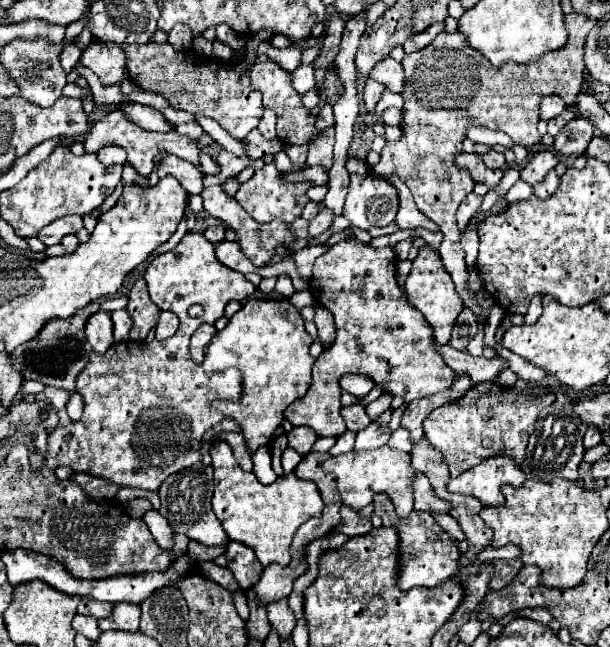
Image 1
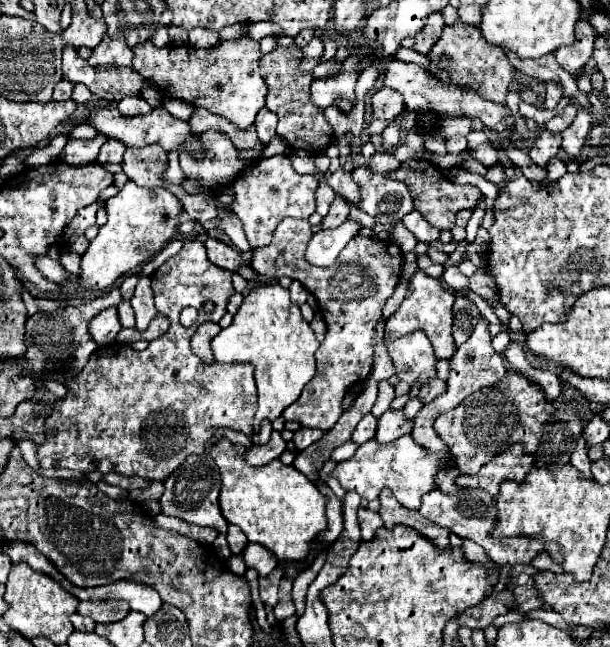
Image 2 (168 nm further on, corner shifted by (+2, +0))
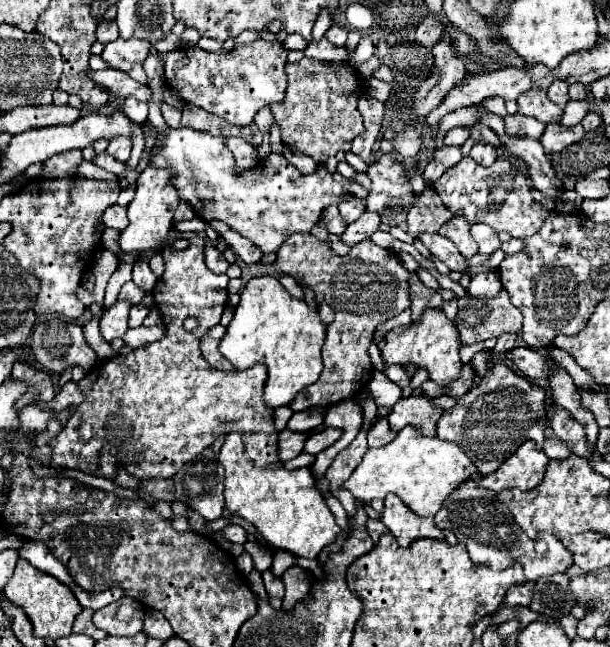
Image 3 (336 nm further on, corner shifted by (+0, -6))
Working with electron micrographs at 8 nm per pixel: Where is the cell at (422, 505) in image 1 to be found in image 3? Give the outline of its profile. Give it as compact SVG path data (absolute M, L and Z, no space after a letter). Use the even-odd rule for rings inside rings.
M475 481L459 485L447 499L447 503L435 515L435 523L441 529L449 529L457 535L461 543L467 545L467 551L475 563L491 565L493 569L507 569L515 563L523 565L527 581L539 577L565 573L573 565L571 551L555 539L551 533L539 533L537 539L529 539L515 523L511 511L501 503L491 489L479 487Z

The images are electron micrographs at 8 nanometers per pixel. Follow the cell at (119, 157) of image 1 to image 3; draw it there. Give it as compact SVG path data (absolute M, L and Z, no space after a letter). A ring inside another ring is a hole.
M117 135L115 139L109 141L109 147L107 147L105 153L113 155L115 159L119 159L119 161L125 163L125 161L129 159L129 155L131 155L131 147L133 147L131 137L127 137L127 135Z

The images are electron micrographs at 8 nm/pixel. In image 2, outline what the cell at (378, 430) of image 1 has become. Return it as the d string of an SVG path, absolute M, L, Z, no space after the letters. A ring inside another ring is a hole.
M389 409L379 417L375 441L381 443L381 445L389 443L389 441L395 441L401 435L409 435L411 427L413 427L413 421L403 415L403 409L399 409L399 411Z

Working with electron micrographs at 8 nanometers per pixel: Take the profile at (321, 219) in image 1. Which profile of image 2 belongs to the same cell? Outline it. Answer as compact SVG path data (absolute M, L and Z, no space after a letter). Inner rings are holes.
M337 197L337 199L331 203L329 213L323 217L323 221L321 221L321 229L339 227L339 225L347 219L347 213L349 213L349 207L347 207L345 199L343 199L343 197Z

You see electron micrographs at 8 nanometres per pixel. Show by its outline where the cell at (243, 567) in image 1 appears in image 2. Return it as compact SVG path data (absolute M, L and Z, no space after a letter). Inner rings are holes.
M257 543L245 545L241 557L243 557L243 561L245 561L245 565L247 565L249 569L255 569L255 571L259 573L259 577L261 577L261 575L267 577L267 575L277 567L275 557L273 557L265 547L261 547L261 545L257 545Z

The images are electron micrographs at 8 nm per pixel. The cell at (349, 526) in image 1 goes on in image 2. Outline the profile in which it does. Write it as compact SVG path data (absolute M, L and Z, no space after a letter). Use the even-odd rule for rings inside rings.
M359 509L357 511L357 519L359 519L359 527L361 527L361 537L363 537L363 541L365 539L373 539L373 535L375 535L375 531L379 529L379 527L383 527L383 521L381 521L381 517L379 517L379 513L373 513L371 509Z

